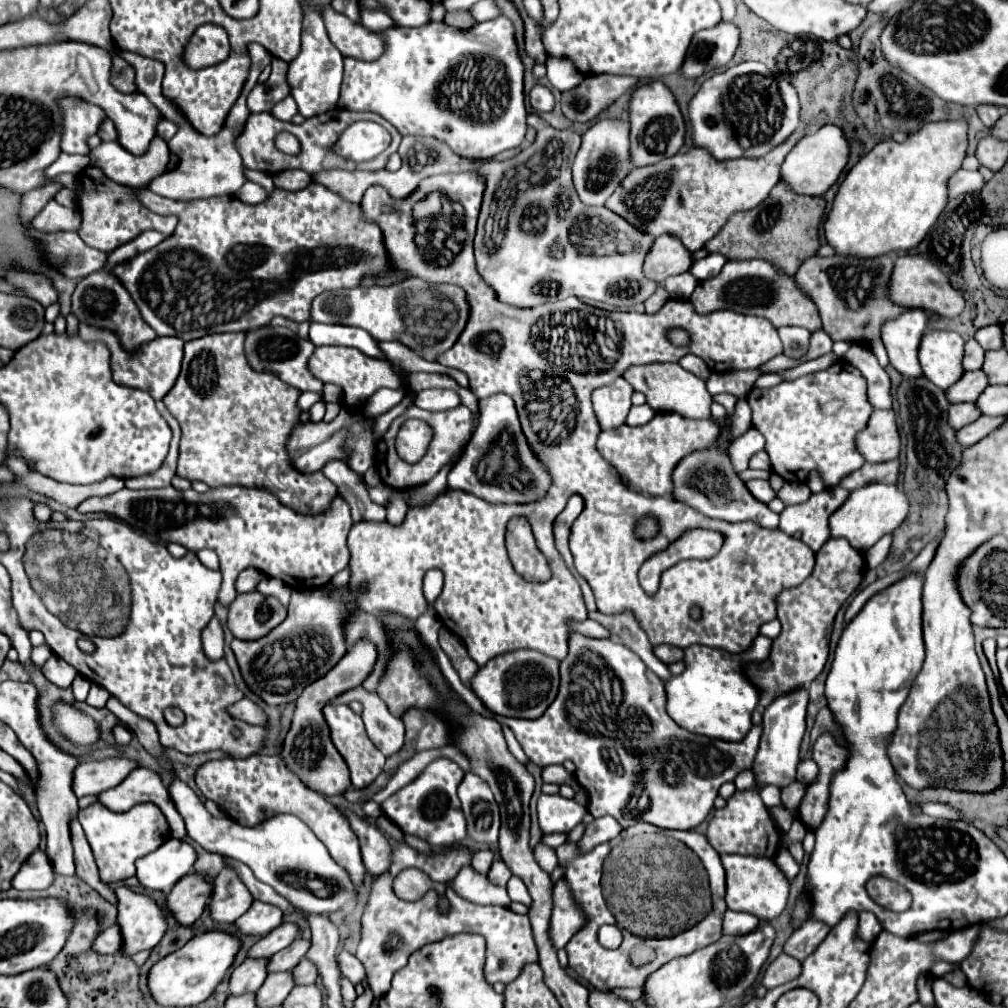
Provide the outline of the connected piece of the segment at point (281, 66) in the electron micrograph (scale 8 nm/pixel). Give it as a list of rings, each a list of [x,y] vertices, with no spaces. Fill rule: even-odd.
[[[274,57],[272,59],[272,75],[266,83],[258,83],[250,95],[248,95],[248,107],[250,113],[262,113],[262,111],[270,111],[280,99],[284,99],[290,93],[290,87],[286,83],[286,71],[288,65],[286,61]]]

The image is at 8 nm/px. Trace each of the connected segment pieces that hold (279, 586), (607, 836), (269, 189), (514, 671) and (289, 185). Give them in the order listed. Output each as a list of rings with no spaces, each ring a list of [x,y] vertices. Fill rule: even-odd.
[[[264,577],[260,583],[258,583],[258,587],[256,587],[262,595],[270,595],[270,597],[276,597],[284,607],[288,605],[288,601],[290,601],[290,587],[286,585],[286,583],[282,583],[282,581],[278,581],[278,579],[272,579],[272,577]]]
[[[600,817],[588,825],[588,829],[586,829],[584,837],[578,841],[578,845],[582,851],[590,851],[598,843],[614,839],[620,831],[622,831],[622,827],[614,817]]]
[[[246,169],[246,175],[250,177],[250,181],[254,181],[254,183],[258,183],[258,185],[262,185],[264,189],[266,189],[266,193],[268,193],[268,197],[274,193],[274,183],[272,183],[272,177],[270,175],[266,175],[266,173],[262,173],[262,171],[250,171],[250,169]]]
[[[530,649],[502,653],[490,659],[476,673],[476,677],[472,679],[472,689],[480,697],[480,701],[498,715],[536,719],[548,709],[548,705],[554,701],[558,693],[558,661],[548,655],[542,655],[540,651]],[[512,689],[516,691],[516,695],[520,695],[518,707],[512,701]]]
[[[294,169],[294,171],[282,171],[276,175],[276,187],[282,191],[298,191],[306,187],[312,178],[306,171]]]

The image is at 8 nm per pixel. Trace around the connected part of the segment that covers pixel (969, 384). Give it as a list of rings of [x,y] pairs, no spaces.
[[[968,371],[962,375],[962,379],[958,383],[954,383],[954,387],[950,387],[950,391],[946,391],[946,399],[950,399],[950,403],[974,403],[978,399],[978,395],[986,389],[988,381],[986,375],[982,371]]]

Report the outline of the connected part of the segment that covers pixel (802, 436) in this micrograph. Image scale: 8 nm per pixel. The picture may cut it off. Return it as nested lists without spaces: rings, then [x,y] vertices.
[[[836,361],[824,371],[804,375],[796,381],[784,381],[772,389],[752,389],[746,397],[752,409],[752,425],[766,437],[766,451],[770,455],[772,471],[786,481],[806,481],[812,469],[818,469],[826,487],[836,487],[838,481],[864,465],[862,455],[854,447],[854,437],[866,427],[872,407],[866,399],[866,379],[848,361]]]

